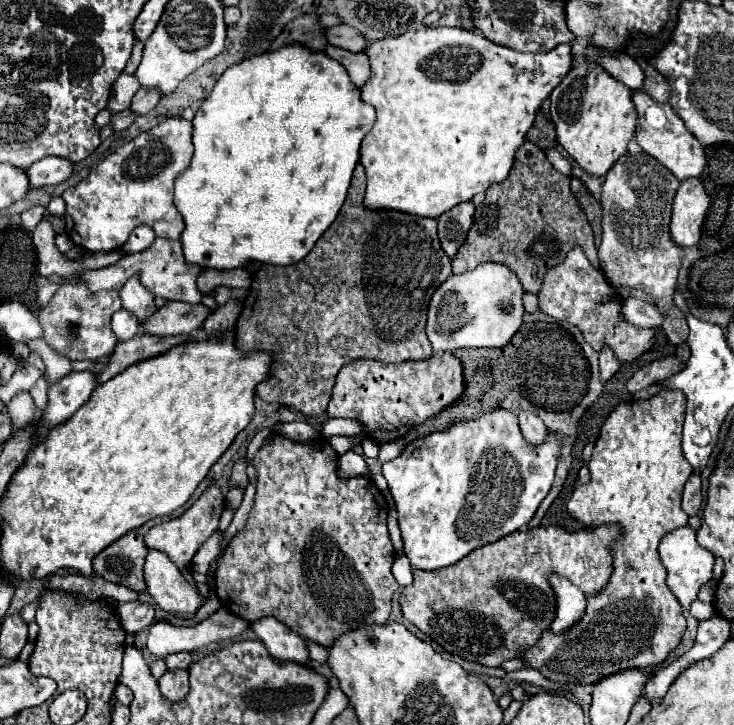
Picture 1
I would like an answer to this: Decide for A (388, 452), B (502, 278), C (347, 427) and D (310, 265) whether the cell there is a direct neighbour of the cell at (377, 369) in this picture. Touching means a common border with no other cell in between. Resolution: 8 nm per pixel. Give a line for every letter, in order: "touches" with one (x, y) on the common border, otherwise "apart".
A: touches (391, 440)
B: touches (442, 352)
C: touches (353, 419)
D: touches (373, 359)

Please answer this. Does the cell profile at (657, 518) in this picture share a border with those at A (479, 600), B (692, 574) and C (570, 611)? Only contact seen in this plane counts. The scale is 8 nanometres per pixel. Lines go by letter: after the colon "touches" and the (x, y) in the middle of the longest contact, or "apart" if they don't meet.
A: touches (611, 550)
B: touches (665, 566)
C: touches (575, 624)

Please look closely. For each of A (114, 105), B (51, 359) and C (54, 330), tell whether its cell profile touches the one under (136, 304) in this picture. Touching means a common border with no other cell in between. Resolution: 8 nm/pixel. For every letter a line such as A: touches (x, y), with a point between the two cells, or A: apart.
A: apart
B: apart
C: touches (119, 299)

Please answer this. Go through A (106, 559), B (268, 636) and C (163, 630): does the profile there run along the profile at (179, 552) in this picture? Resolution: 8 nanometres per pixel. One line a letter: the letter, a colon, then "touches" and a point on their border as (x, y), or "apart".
A: touches (145, 542)
B: apart
C: apart

